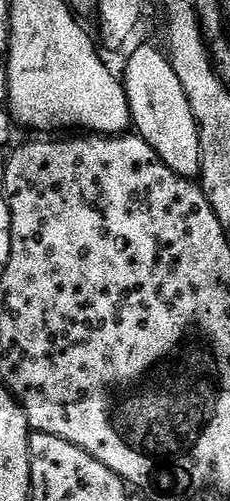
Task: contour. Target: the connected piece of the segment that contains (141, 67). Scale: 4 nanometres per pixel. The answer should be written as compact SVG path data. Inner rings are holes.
M158 46L139 47L127 59L127 68L121 71L121 82L131 110L131 121L134 130L146 143L153 145L157 157L186 179L195 179L201 169L201 141L197 133L197 121L193 121L193 109L189 109L189 100L185 97L185 89L181 89L181 80L173 73L173 65L166 54Z

